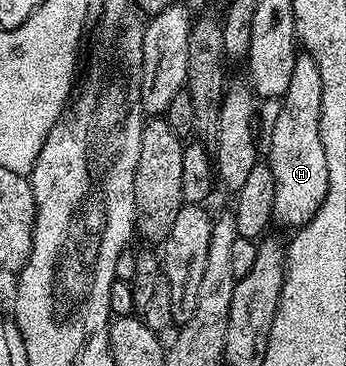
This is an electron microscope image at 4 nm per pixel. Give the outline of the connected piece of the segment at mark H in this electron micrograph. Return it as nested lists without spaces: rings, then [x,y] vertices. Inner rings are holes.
[[[307,53],[298,54],[295,61],[295,73],[291,75],[291,85],[287,93],[281,96],[277,116],[273,119],[273,132],[269,135],[269,156],[267,162],[275,177],[275,209],[273,223],[276,226],[296,229],[312,223],[323,201],[329,196],[329,170],[327,153],[321,140],[321,106],[323,105],[323,77],[319,65]]]

